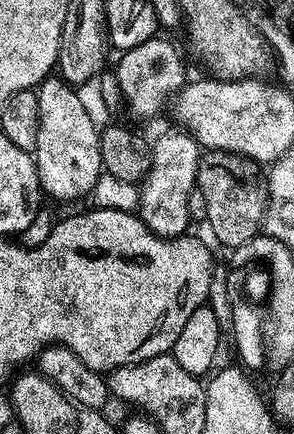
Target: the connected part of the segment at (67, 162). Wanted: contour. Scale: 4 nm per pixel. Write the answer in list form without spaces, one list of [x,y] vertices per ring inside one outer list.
[[[49,76],[36,90],[38,96],[38,144],[34,151],[40,189],[52,198],[68,202],[71,198],[91,195],[102,172],[100,130],[92,123],[77,91],[59,76]]]

